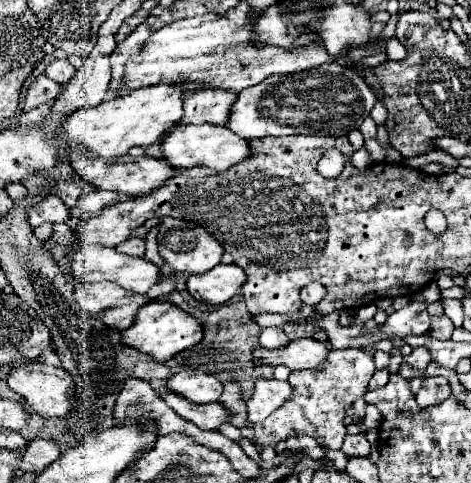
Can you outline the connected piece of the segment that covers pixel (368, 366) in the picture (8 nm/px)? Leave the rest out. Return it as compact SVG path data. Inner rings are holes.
M360 348L332 350L326 364L316 370L292 370L288 382L294 386L296 394L280 410L276 410L276 414L270 414L264 422L254 424L256 444L276 446L278 440L306 434L316 440L324 440L326 448L338 450L346 436L344 410L356 398L366 394L366 384L368 378L372 378L374 370L374 356Z

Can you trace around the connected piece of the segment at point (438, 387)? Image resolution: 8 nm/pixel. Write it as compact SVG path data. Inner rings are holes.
M442 376L426 378L422 382L420 392L416 394L416 402L420 404L420 408L426 408L426 406L432 406L432 404L440 404L448 396L450 396L450 386L448 386L446 378L442 378Z

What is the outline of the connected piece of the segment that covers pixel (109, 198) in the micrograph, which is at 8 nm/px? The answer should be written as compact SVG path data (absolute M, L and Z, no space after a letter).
M92 190L88 194L82 194L77 202L77 207L80 212L90 214L90 216L98 216L104 208L114 206L118 200L116 192L108 192L108 190Z

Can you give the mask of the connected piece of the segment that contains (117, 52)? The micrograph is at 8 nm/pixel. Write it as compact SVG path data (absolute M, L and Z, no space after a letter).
M150 15L145 22L140 24L127 39L117 44L115 50L110 55L110 64L112 70L112 82L110 82L110 88L108 92L110 94L118 94L118 88L122 86L120 82L124 80L122 74L124 74L125 63L129 57L134 57L142 52L143 44L146 39L154 31L159 30L165 23L160 17Z

